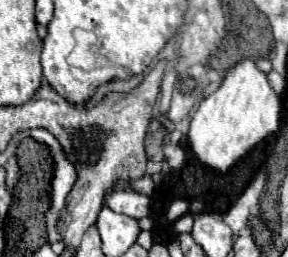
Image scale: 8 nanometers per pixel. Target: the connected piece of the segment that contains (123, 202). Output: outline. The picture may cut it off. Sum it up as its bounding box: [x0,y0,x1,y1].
[104,190,150,218]

